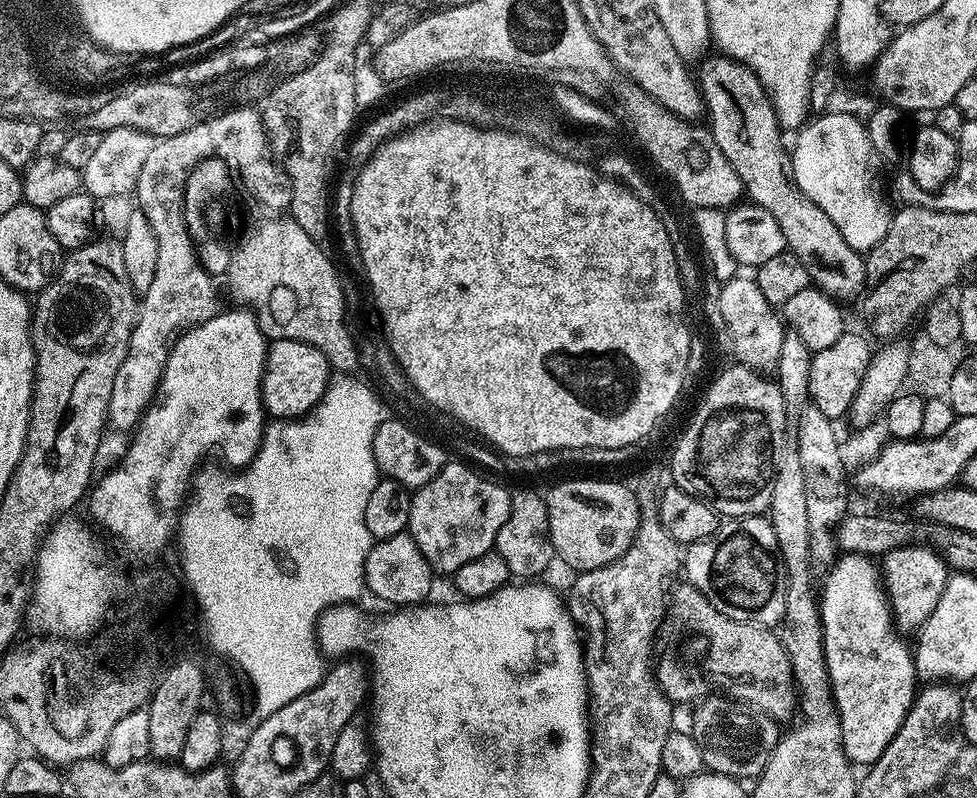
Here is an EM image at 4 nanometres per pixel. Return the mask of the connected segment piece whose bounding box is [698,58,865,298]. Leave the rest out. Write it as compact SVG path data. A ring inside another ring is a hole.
M719 58L712 60L700 72L698 80L698 92L702 97L702 104L708 107L708 120L712 137L716 144L726 154L730 166L740 175L740 181L746 186L747 197L751 203L766 209L782 226L784 243L787 251L793 252L806 266L808 279L822 292L827 292L833 298L848 296L852 288L859 289L864 279L865 257L856 252L838 234L838 226L826 218L826 214L805 192L802 192L796 181L792 179L792 158L789 149L784 149L780 141L782 129L776 118L776 112L772 109L772 100L768 97L768 89L760 85L760 80L745 66L735 60Z

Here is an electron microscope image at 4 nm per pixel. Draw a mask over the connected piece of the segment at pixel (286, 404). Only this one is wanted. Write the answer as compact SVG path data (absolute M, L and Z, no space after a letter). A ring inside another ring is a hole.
M273 340L268 344L268 358L264 362L262 395L264 410L269 417L294 420L307 416L328 389L330 369L328 359L314 346L297 340Z

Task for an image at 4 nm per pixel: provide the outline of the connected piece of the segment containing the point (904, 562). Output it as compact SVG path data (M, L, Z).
M909 542L901 548L884 553L882 557L882 579L890 601L894 622L899 629L918 630L934 614L938 598L946 586L950 569L943 555L924 544Z

